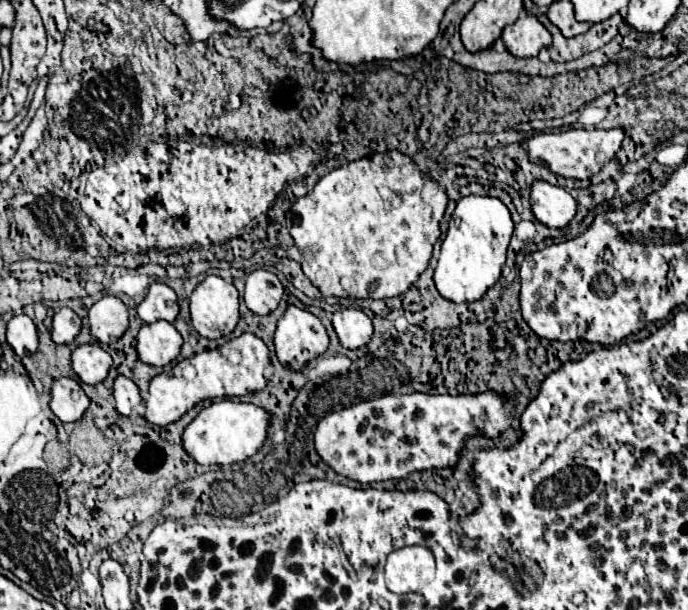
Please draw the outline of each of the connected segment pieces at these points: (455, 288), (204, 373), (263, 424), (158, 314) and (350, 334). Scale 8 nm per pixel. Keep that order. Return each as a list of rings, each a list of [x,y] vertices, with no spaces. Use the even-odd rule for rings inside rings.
[[[462,197],[450,217],[448,231],[434,269],[434,283],[438,293],[454,303],[480,299],[486,289],[492,287],[500,277],[512,231],[514,223],[510,211],[498,197]]]
[[[242,333],[240,337],[226,341],[216,349],[206,349],[202,353],[196,353],[176,363],[170,371],[158,373],[150,381],[150,389],[148,389],[150,395],[146,401],[144,419],[154,425],[168,425],[178,421],[190,407],[194,407],[202,399],[232,397],[232,395],[240,397],[260,391],[266,387],[264,367],[268,363],[270,363],[268,347],[264,345],[262,339],[258,339],[252,333]]]
[[[214,401],[202,409],[182,433],[184,451],[200,465],[228,465],[252,457],[264,443],[268,429],[268,413],[252,403]]]
[[[152,283],[148,287],[146,297],[136,307],[136,311],[138,311],[138,317],[144,323],[152,323],[152,321],[158,321],[158,319],[164,319],[164,321],[172,323],[178,315],[176,293],[164,283]]]
[[[344,309],[332,315],[332,325],[342,347],[358,349],[372,337],[372,321],[362,309]]]

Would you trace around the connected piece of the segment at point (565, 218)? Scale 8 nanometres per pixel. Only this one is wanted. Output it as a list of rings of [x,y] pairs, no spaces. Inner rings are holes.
[[[534,181],[530,189],[530,207],[534,217],[548,227],[566,227],[576,215],[576,201],[564,187],[548,181]]]

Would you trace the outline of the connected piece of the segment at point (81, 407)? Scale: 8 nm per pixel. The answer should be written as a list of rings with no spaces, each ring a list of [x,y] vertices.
[[[58,377],[54,379],[50,389],[50,409],[64,423],[78,421],[82,413],[88,409],[88,397],[78,381]]]

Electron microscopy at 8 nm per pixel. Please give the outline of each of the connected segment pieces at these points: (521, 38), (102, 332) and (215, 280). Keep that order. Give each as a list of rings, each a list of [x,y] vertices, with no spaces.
[[[522,13],[516,23],[502,33],[506,49],[516,57],[536,57],[542,47],[550,47],[552,35],[532,13]]]
[[[104,295],[88,309],[88,323],[94,339],[100,343],[114,343],[128,329],[126,305],[114,295]]]
[[[208,275],[190,295],[190,317],[194,329],[206,339],[218,339],[234,331],[238,313],[238,291],[218,275]]]

